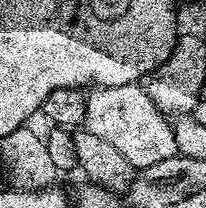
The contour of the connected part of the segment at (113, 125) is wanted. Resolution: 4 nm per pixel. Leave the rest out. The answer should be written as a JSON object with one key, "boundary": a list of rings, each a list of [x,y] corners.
{"boundary":[[[141,84],[93,86],[85,96],[83,124],[86,131],[97,134],[99,138],[115,146],[118,153],[137,171],[179,154],[177,139],[173,137],[172,123],[154,105],[147,88]]]}

